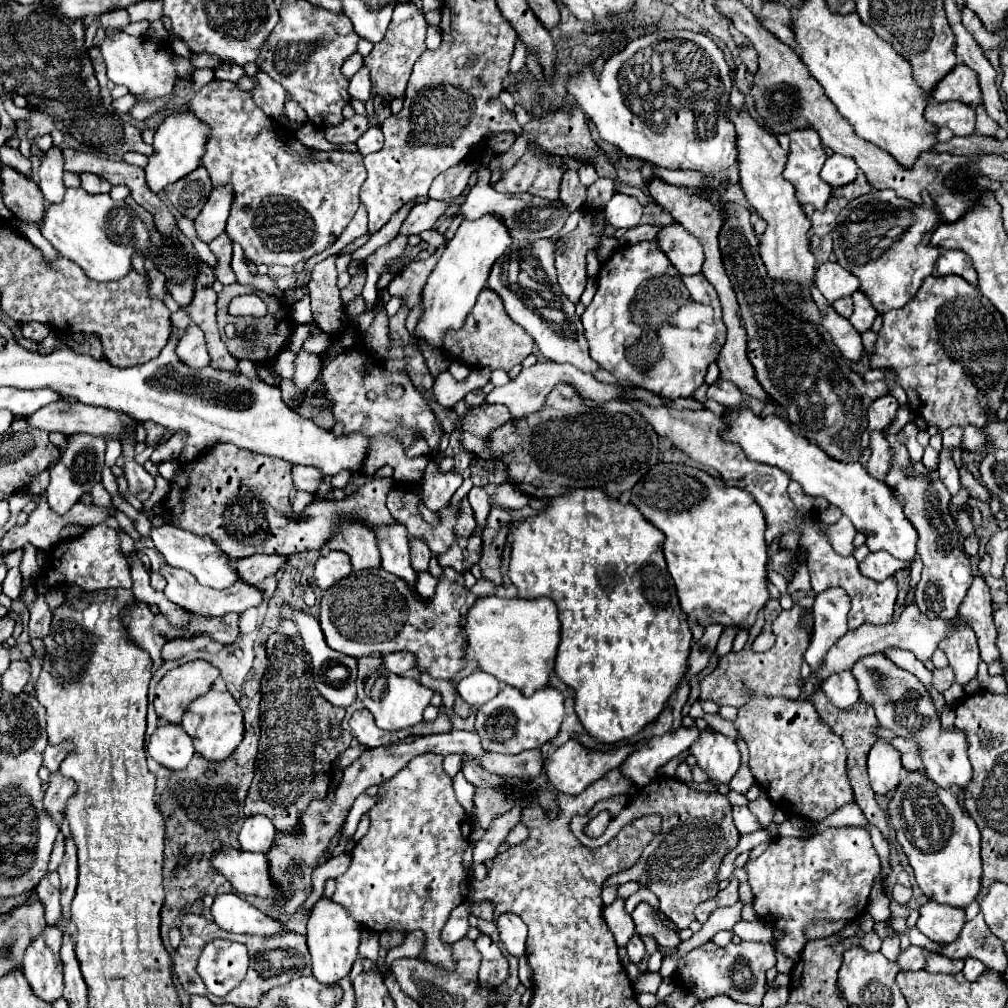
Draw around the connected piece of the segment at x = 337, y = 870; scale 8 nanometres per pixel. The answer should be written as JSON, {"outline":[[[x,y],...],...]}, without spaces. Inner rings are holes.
{"outline":[[[343,853],[318,866],[312,873],[313,891],[305,901],[304,907],[312,907],[322,897],[326,880],[336,879],[348,869],[349,865],[350,855]]]}

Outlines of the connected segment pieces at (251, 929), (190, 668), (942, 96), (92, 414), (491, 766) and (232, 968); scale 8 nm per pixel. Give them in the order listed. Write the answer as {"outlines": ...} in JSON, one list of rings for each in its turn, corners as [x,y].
{"outlines":[[[[220,894],[210,906],[212,920],[226,932],[272,936],[284,930],[284,924],[266,916],[236,894]]],[[[194,660],[170,670],[156,686],[154,708],[158,718],[180,724],[188,704],[204,696],[218,676],[218,668],[204,660]]],[[[964,64],[954,66],[946,78],[942,78],[932,94],[930,94],[936,102],[948,102],[948,100],[960,100],[968,106],[978,106],[982,100],[980,94],[980,86],[978,86],[978,78],[974,76],[974,72],[970,72],[970,68],[966,68]]],[[[66,398],[40,408],[26,420],[30,422],[30,426],[46,430],[46,432],[60,432],[64,436],[92,434],[92,436],[106,436],[114,440],[122,440],[124,434],[132,434],[138,426],[138,422],[134,422],[134,418],[126,416],[124,412],[114,412],[110,408],[98,408],[98,406],[86,406],[82,402],[68,402]]],[[[526,750],[516,756],[508,754],[484,754],[476,758],[478,764],[496,774],[496,776],[512,776],[522,782],[532,782],[536,776],[542,774],[542,756],[540,750]]],[[[212,940],[200,954],[198,974],[212,994],[228,994],[244,980],[248,962],[246,946],[228,940]]]]}

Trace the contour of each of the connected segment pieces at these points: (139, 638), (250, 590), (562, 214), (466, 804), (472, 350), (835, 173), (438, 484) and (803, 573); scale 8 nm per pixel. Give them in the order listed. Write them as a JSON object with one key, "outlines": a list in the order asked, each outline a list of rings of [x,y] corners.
{"outlines":[[[[136,602],[132,608],[124,608],[122,620],[128,628],[132,642],[138,644],[140,648],[144,648],[150,654],[150,658],[154,660],[154,668],[158,668],[162,664],[160,650],[166,644],[166,638],[160,632],[154,632],[154,626],[152,626],[154,614],[150,612],[148,604]]],[[[140,538],[140,542],[136,542],[136,550],[148,554],[148,558],[150,558],[150,562],[152,562],[152,570],[160,572],[160,574],[166,578],[166,582],[168,582],[166,588],[164,588],[166,596],[168,596],[174,604],[178,604],[180,608],[184,608],[186,612],[192,612],[192,614],[198,614],[198,616],[224,616],[224,614],[228,614],[228,612],[238,612],[238,614],[240,614],[240,612],[244,612],[246,608],[258,606],[258,604],[262,602],[262,592],[260,592],[258,588],[254,588],[254,586],[244,584],[244,582],[232,584],[230,588],[222,588],[222,590],[212,590],[212,588],[206,588],[206,586],[198,584],[198,580],[196,580],[190,572],[168,566],[168,564],[164,562],[164,558],[160,556],[160,552],[154,548],[152,540]]],[[[482,166],[478,170],[478,184],[472,186],[466,202],[460,206],[456,216],[462,216],[464,220],[478,220],[486,214],[498,216],[502,220],[502,224],[506,224],[512,240],[538,240],[538,238],[558,236],[558,232],[562,230],[562,226],[568,218],[568,210],[564,208],[564,204],[560,200],[542,200],[542,198],[530,196],[530,194],[500,194],[500,192],[496,192],[488,184],[488,168]]],[[[462,755],[462,767],[461,770],[458,772],[458,774],[453,778],[453,789],[455,792],[456,799],[460,804],[463,806],[467,814],[471,814],[473,807],[474,807],[474,802],[473,802],[473,797],[474,797],[474,792],[475,792],[475,787],[470,784],[466,778],[464,777],[464,774],[462,772],[464,764],[468,761],[473,759],[474,757],[471,755]]],[[[484,288],[478,296],[476,306],[472,308],[472,312],[466,318],[466,324],[458,330],[458,332],[448,332],[446,340],[444,340],[444,354],[450,360],[462,362],[472,370],[480,370],[480,368],[500,368],[500,370],[510,370],[516,364],[522,364],[522,360],[532,352],[534,340],[532,336],[518,324],[514,324],[504,306],[502,300],[488,288]]],[[[832,154],[826,162],[824,162],[824,168],[822,168],[822,180],[826,180],[832,188],[838,188],[838,186],[846,186],[850,184],[858,174],[858,166],[852,158],[848,156],[842,156],[842,154]]],[[[430,460],[424,474],[422,474],[422,498],[424,504],[432,510],[438,512],[440,508],[448,506],[452,494],[460,488],[462,476],[456,470],[442,472],[438,462]]],[[[806,563],[799,564],[793,581],[787,587],[787,593],[789,595],[796,591],[811,591],[810,586],[810,574],[807,569]]]]}

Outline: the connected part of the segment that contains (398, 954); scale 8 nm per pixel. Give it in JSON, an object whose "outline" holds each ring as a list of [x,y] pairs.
{"outline":[[[416,930],[410,934],[406,934],[404,944],[390,950],[386,956],[386,962],[391,964],[393,960],[403,957],[418,957],[424,947],[424,933]]]}

